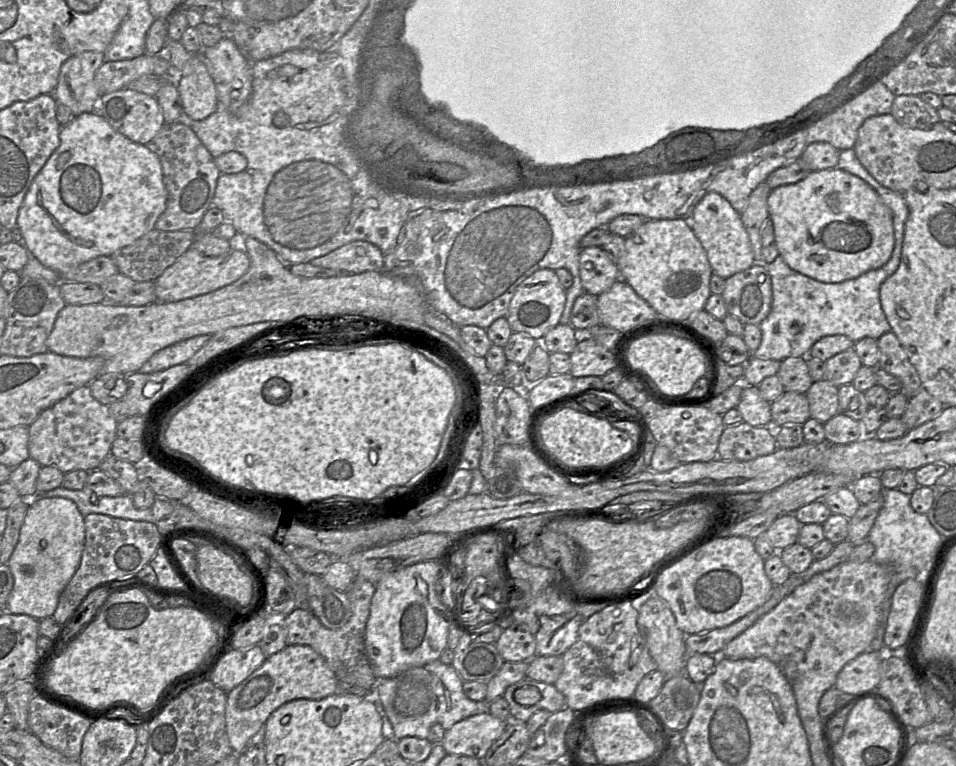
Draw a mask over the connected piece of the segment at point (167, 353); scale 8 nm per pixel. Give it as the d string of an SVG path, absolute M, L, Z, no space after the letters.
M210 334L195 336L166 347L156 352L144 363L139 369L139 372L150 374L187 363L187 361L210 340L211 336Z

